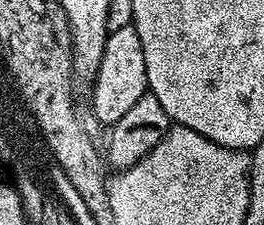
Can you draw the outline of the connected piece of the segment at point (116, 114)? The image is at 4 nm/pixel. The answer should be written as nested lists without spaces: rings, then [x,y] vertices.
[[[125,23],[125,25],[118,26],[117,29],[115,26],[109,32],[106,47],[102,51],[102,61],[90,88],[92,88],[92,113],[104,124],[104,127],[111,127],[114,123],[118,123],[118,119],[122,119],[122,115],[126,115],[126,111],[130,111],[130,107],[134,107],[134,103],[138,103],[138,99],[142,99],[142,95],[149,92],[146,55],[142,55],[142,39],[138,39],[135,25]]]

